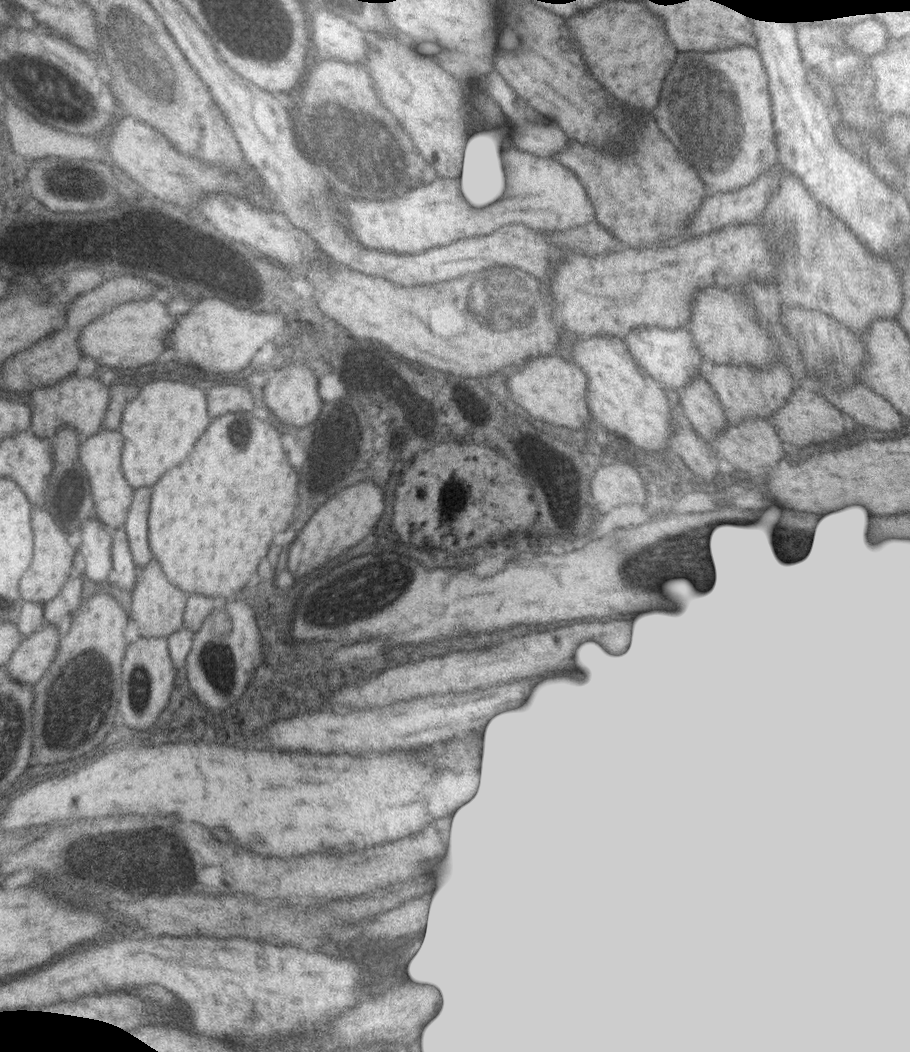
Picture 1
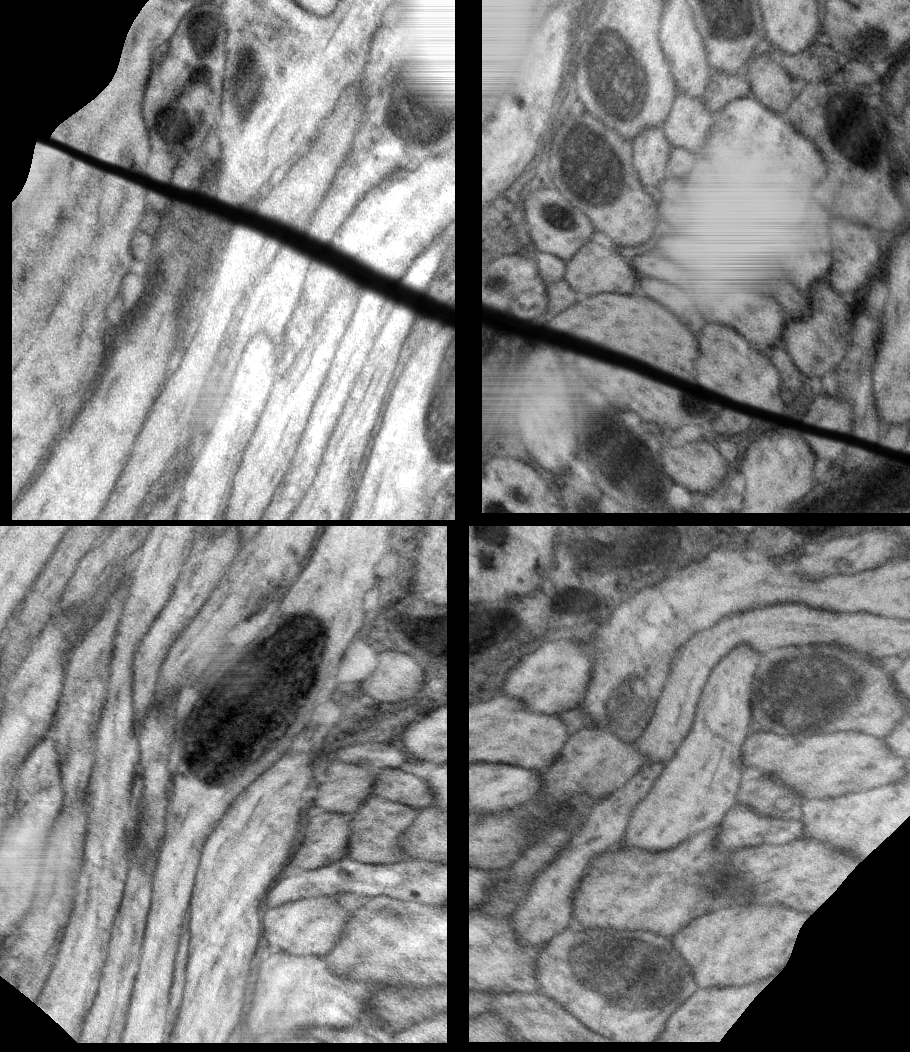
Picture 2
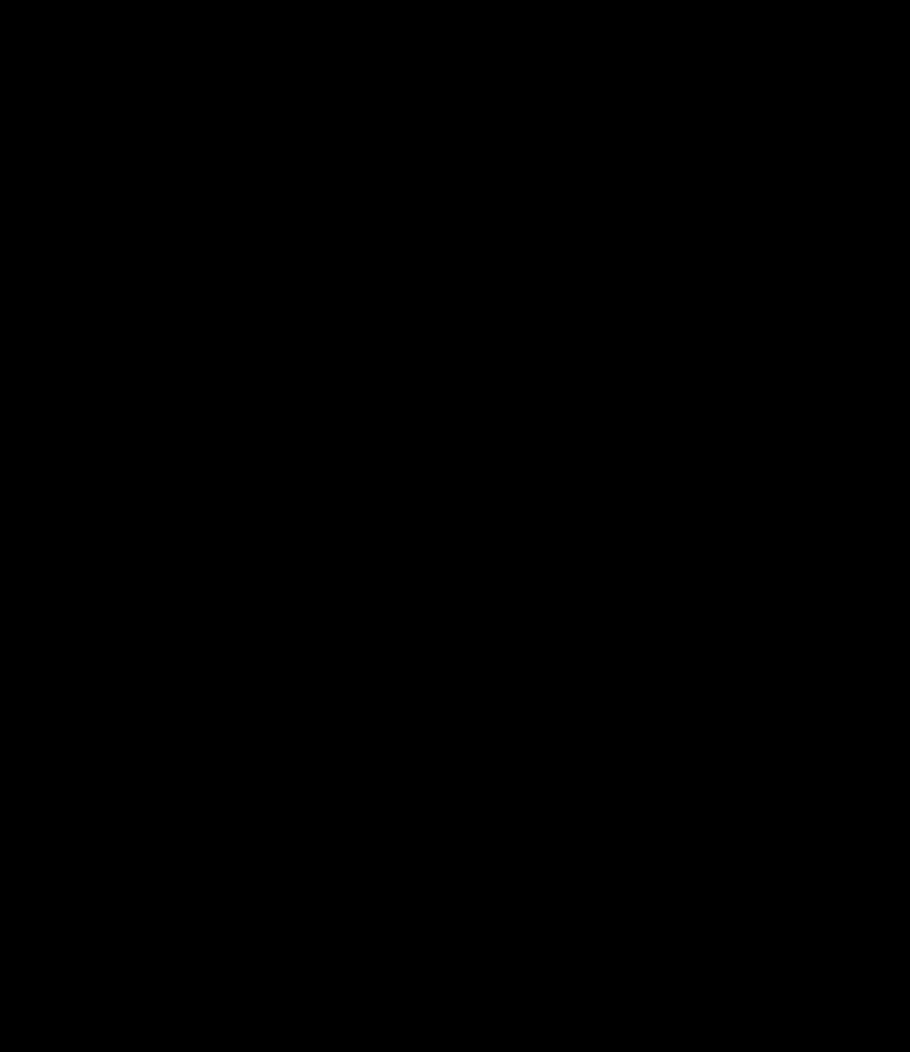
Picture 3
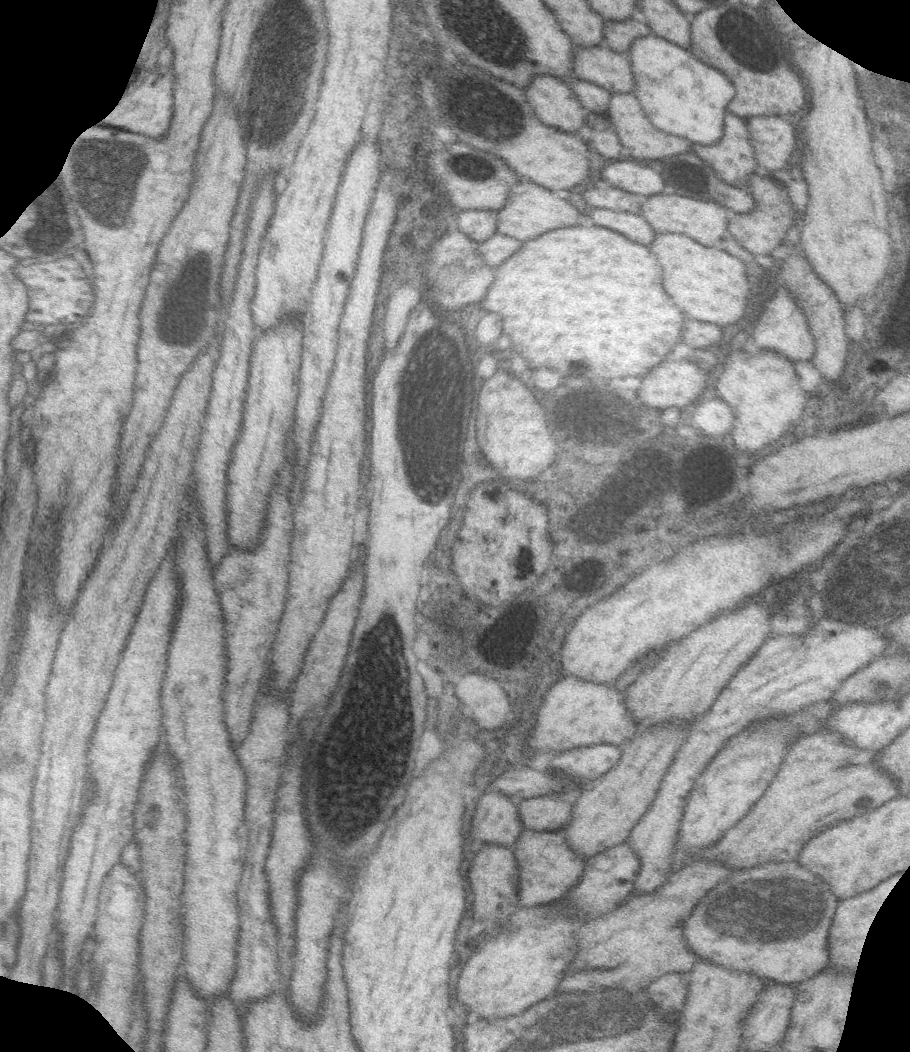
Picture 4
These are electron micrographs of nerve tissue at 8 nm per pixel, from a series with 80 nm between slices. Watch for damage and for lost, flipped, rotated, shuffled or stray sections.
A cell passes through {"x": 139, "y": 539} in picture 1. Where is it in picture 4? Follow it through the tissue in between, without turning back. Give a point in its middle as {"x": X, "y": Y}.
{"x": 634, "y": 227}

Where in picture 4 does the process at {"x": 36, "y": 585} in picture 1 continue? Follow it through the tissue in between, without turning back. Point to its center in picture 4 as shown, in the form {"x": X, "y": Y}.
{"x": 640, "y": 139}

